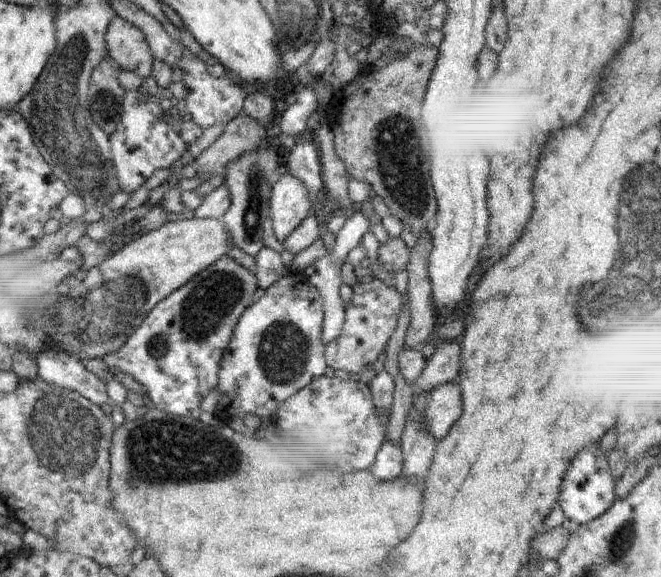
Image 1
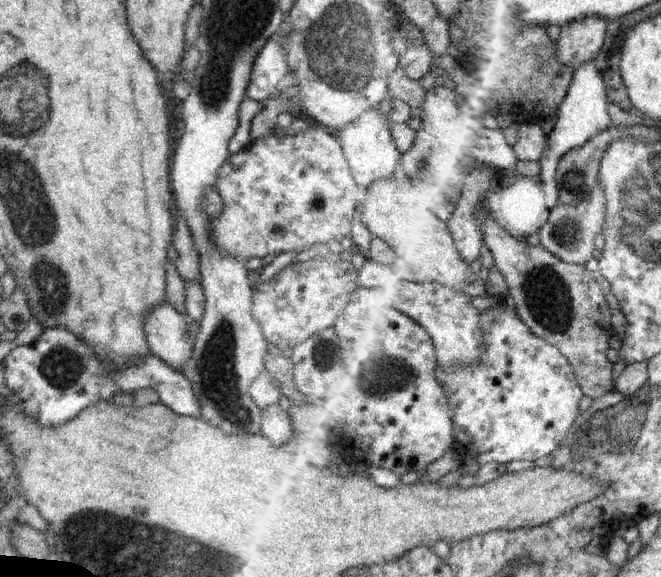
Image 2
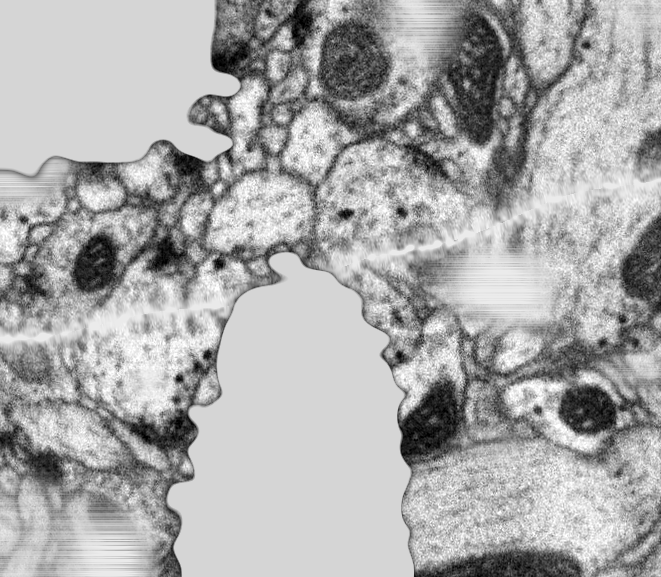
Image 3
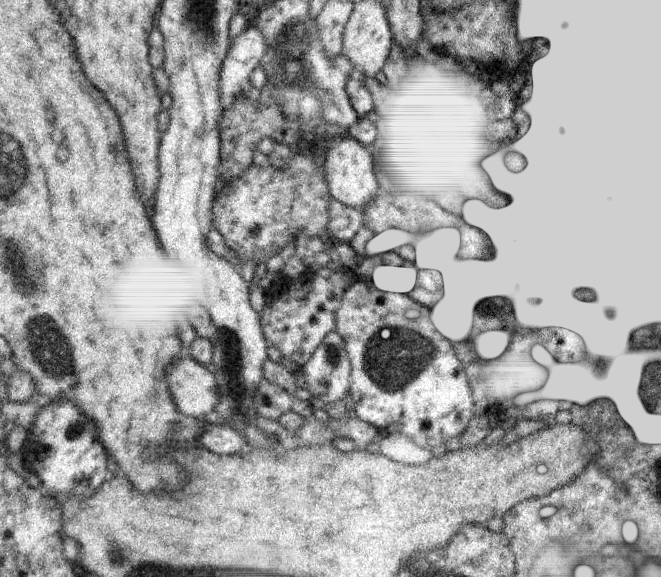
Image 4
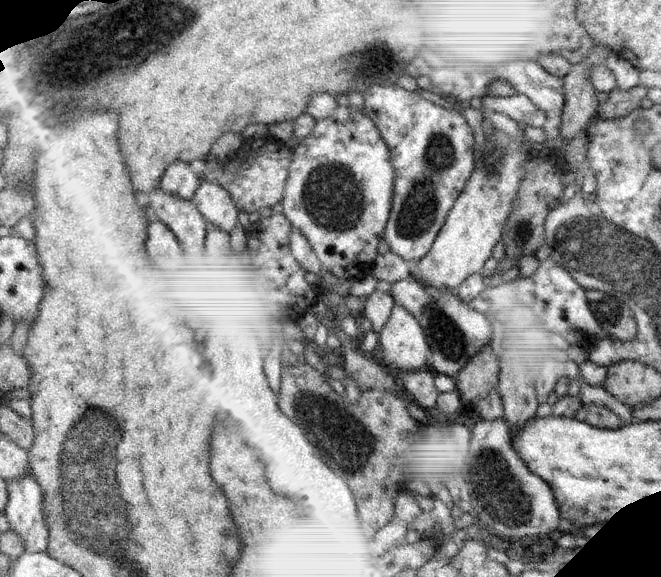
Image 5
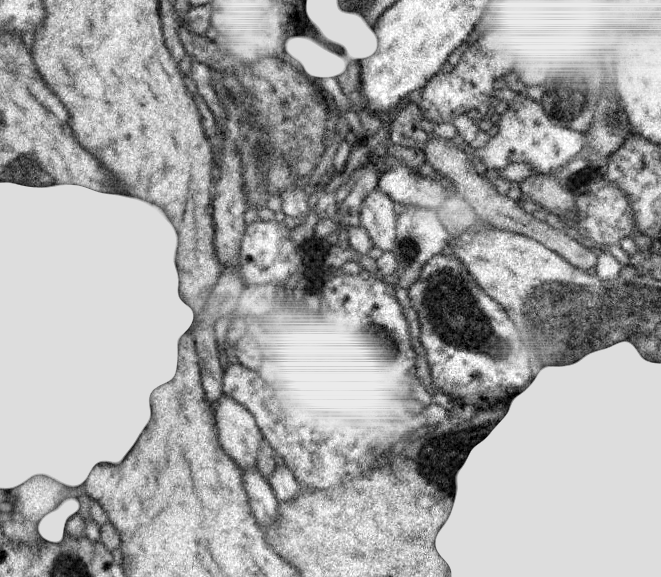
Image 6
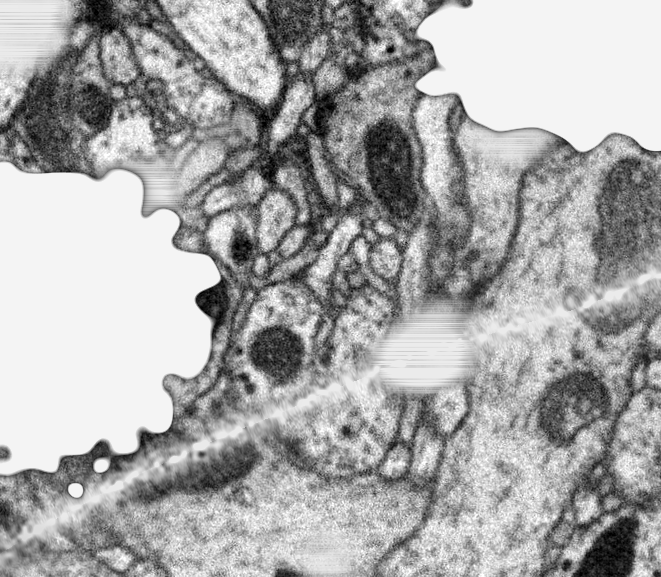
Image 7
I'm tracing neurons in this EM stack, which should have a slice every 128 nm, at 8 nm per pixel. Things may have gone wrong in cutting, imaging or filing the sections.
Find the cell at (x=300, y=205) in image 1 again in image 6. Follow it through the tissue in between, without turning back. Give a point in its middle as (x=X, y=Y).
(x=376, y=215)

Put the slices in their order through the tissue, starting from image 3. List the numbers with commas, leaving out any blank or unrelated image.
3, 2, 4, 5, 1, 7, 6

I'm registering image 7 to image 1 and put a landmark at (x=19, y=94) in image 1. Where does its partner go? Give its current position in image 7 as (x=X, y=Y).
(x=9, y=98)

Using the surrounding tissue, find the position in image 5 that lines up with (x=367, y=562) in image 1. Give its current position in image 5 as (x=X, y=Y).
(x=145, y=72)

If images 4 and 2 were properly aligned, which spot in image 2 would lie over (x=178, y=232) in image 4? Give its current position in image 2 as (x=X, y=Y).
(x=193, y=199)

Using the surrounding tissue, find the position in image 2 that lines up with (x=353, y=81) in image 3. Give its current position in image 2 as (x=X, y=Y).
(x=338, y=68)

